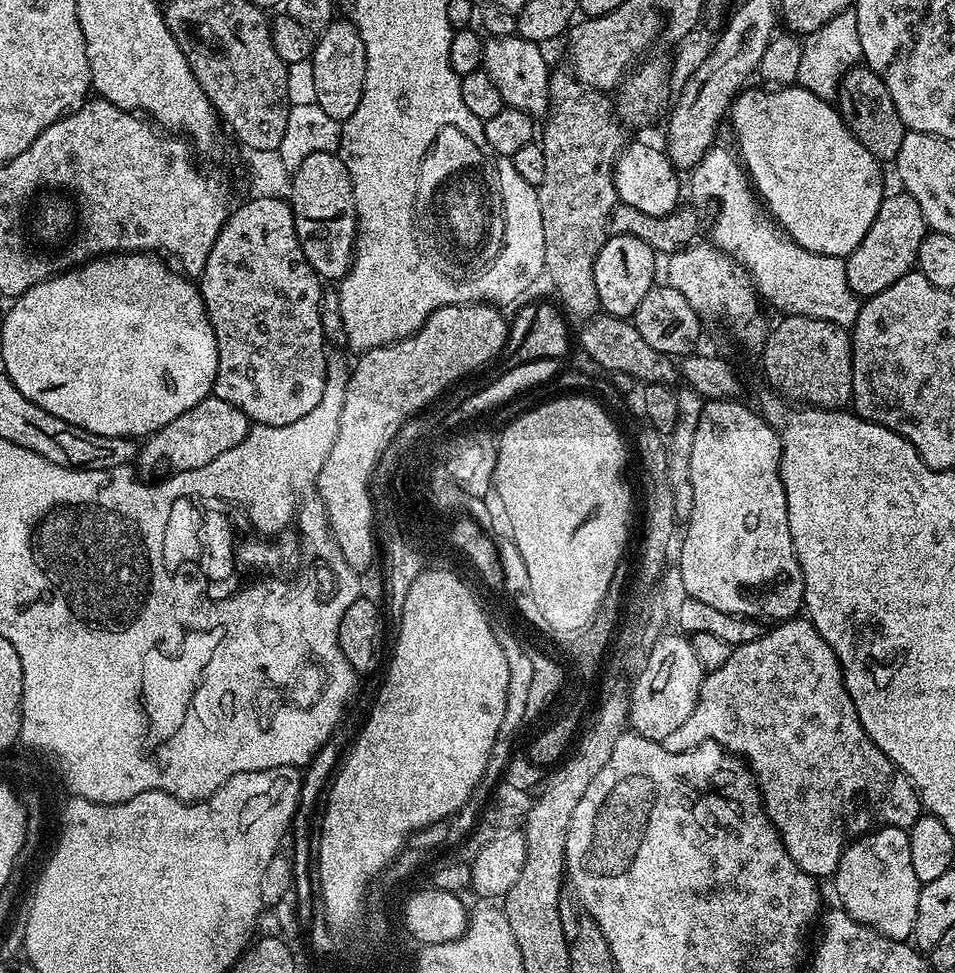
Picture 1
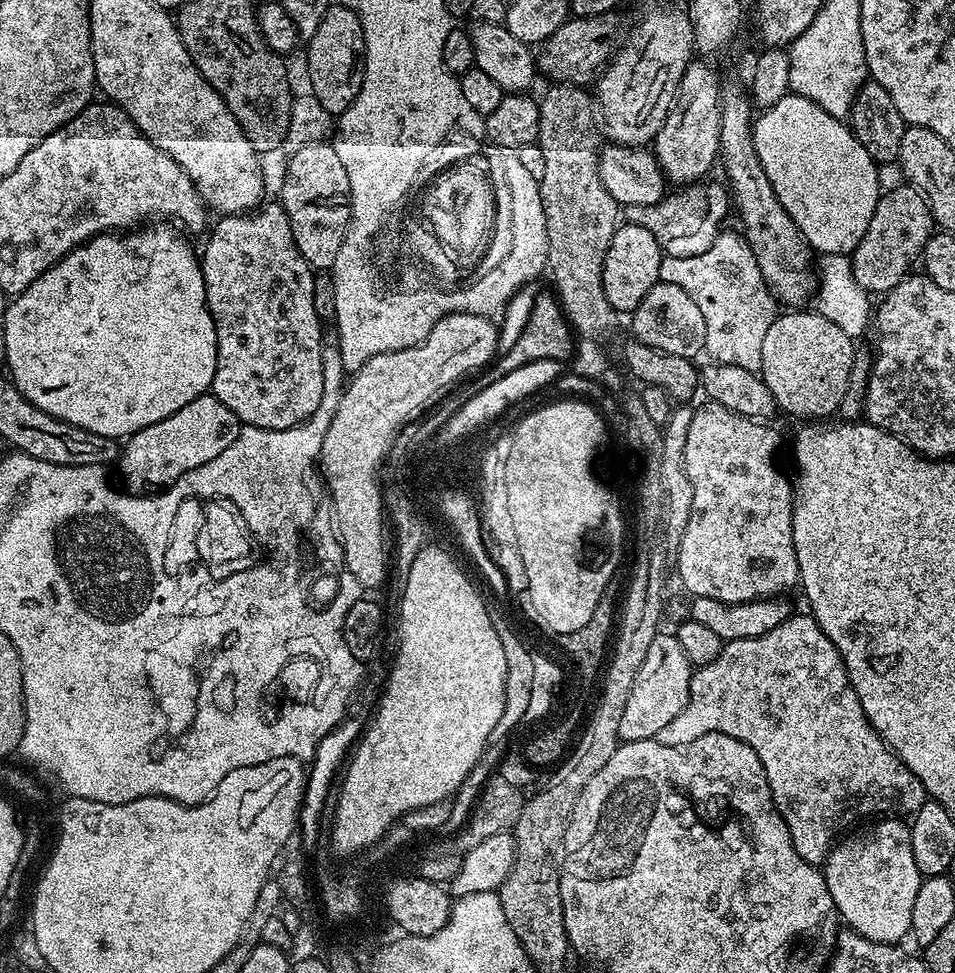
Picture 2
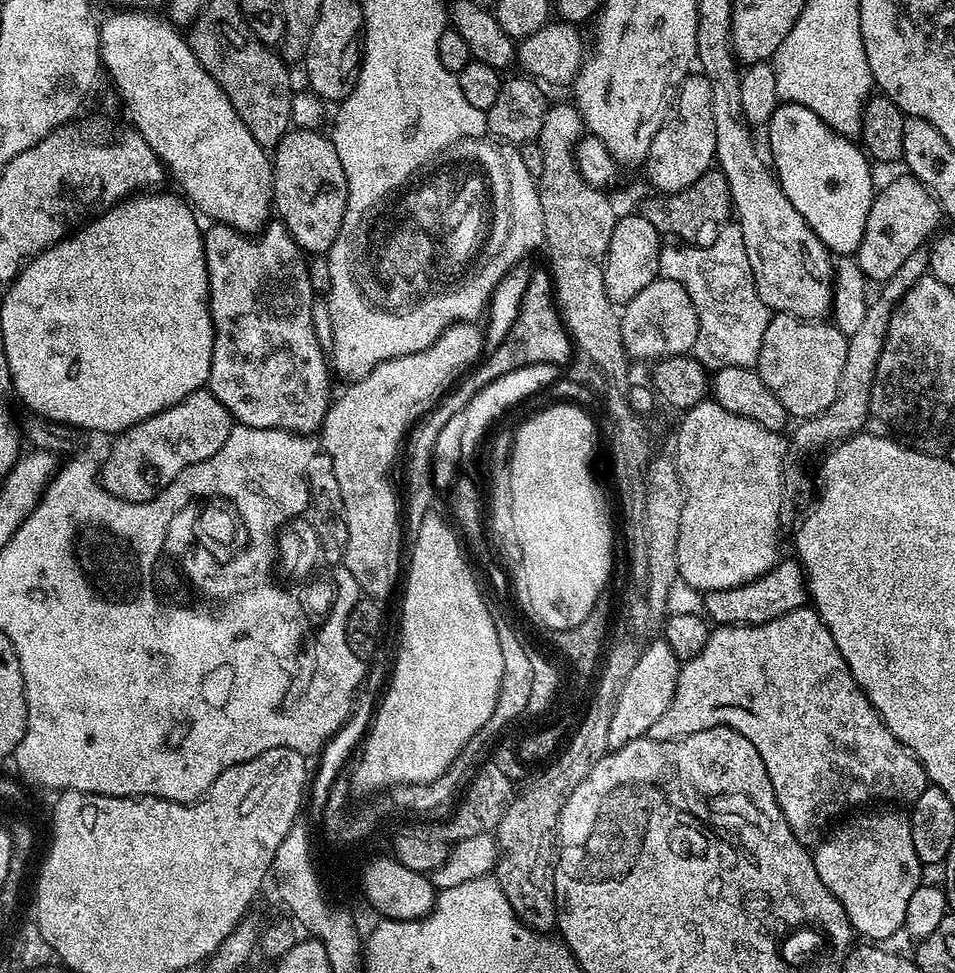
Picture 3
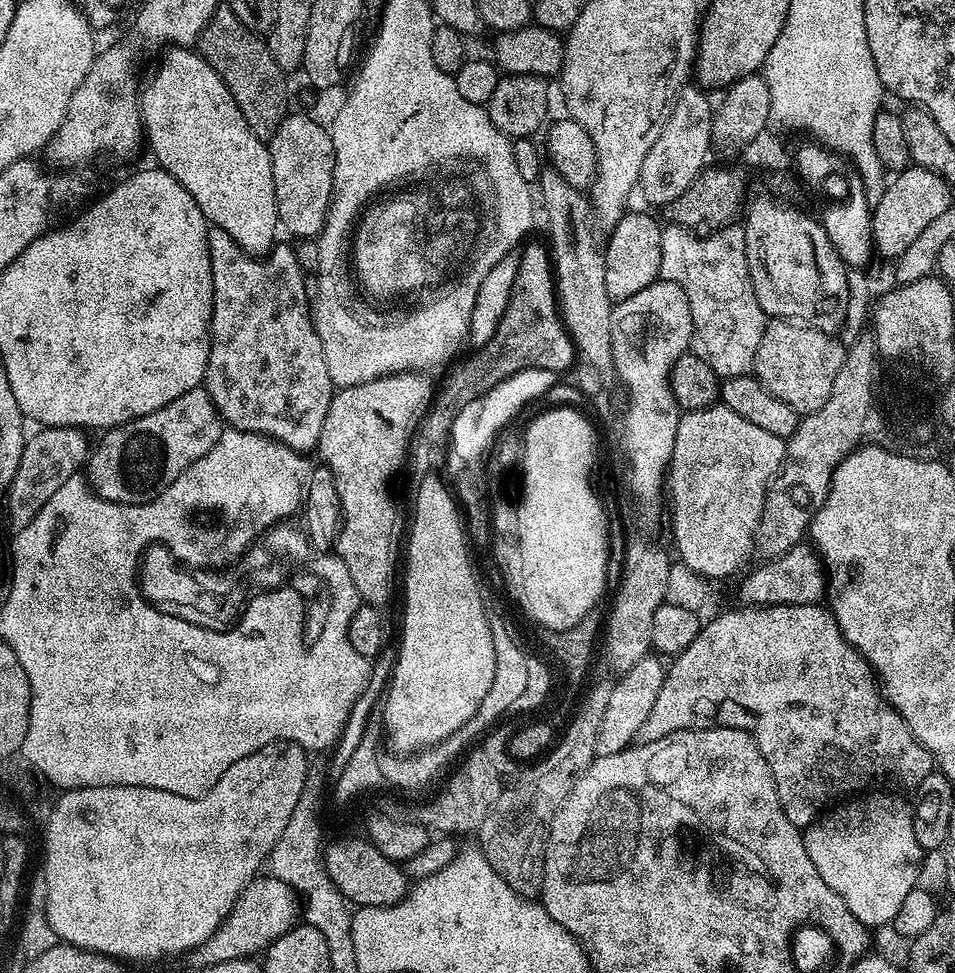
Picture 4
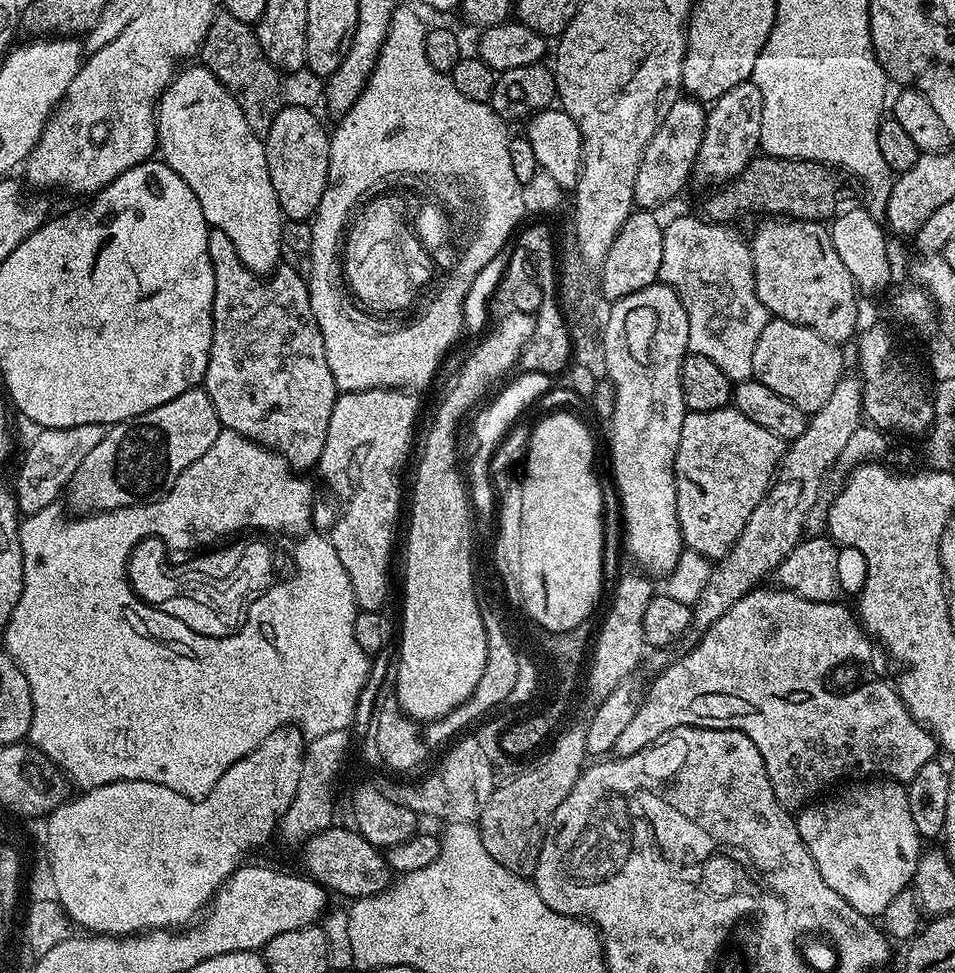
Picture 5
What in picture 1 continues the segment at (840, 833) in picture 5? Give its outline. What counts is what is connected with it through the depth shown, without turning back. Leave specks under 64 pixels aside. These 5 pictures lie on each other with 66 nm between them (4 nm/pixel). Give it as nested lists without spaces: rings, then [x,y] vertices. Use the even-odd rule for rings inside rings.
[[[879,827],[845,848],[834,877],[839,907],[859,924],[873,928],[891,940],[907,941],[918,918],[921,882],[914,876],[910,860],[910,838],[903,828]]]

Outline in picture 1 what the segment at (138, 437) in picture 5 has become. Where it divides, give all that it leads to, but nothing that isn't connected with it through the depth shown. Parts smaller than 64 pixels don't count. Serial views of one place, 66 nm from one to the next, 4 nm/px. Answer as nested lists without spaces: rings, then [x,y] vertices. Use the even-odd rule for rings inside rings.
[[[214,394],[210,395],[202,402],[198,402],[198,406],[190,406],[190,410],[186,410],[186,414],[178,414],[178,418],[174,418],[174,422],[162,426],[147,437],[138,448],[138,465],[140,464],[140,468],[144,472],[160,472],[156,474],[171,474],[201,468],[206,466],[206,462],[214,462],[214,458],[218,458],[218,454],[226,454],[226,450],[234,450],[234,446],[238,446],[238,442],[242,442],[242,438],[248,436],[249,427],[248,416],[242,414],[242,410],[238,410],[238,406],[230,406],[230,402],[222,402],[222,398],[218,398]]]

